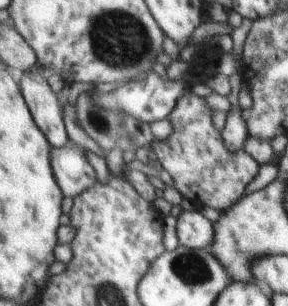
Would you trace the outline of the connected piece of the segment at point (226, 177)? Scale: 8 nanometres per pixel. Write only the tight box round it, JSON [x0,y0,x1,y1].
[151,92,260,212]

